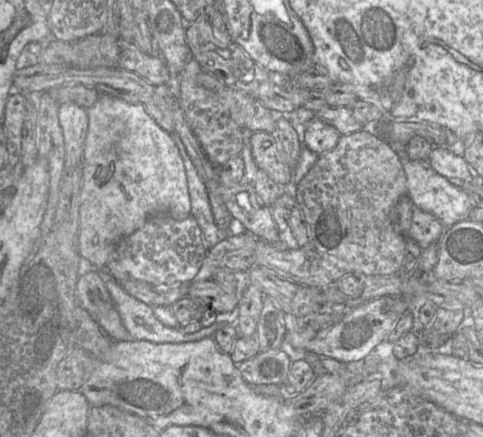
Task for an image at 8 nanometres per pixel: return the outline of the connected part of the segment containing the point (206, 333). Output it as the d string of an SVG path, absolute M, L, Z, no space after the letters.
M106 278L106 287L114 307L118 310L133 340L145 340L156 344L198 341L213 337L217 330L227 324L227 322L216 321L198 332L183 333L178 328L170 328L162 324L154 315L153 307L128 294L115 279Z

